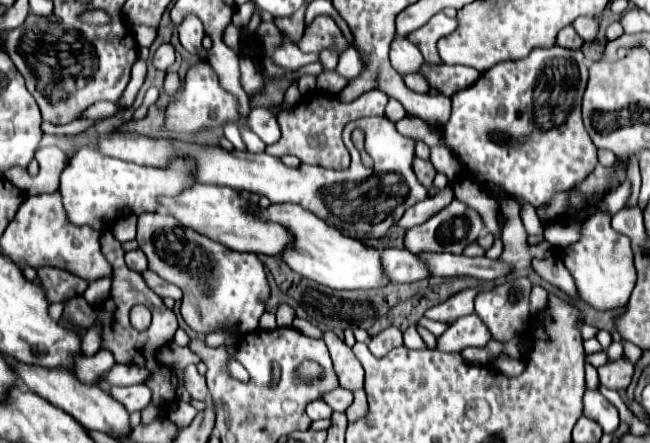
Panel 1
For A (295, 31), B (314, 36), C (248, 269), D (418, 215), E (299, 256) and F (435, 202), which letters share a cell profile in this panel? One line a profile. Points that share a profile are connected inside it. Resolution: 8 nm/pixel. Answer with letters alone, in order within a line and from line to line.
A
B
C
D F
E

